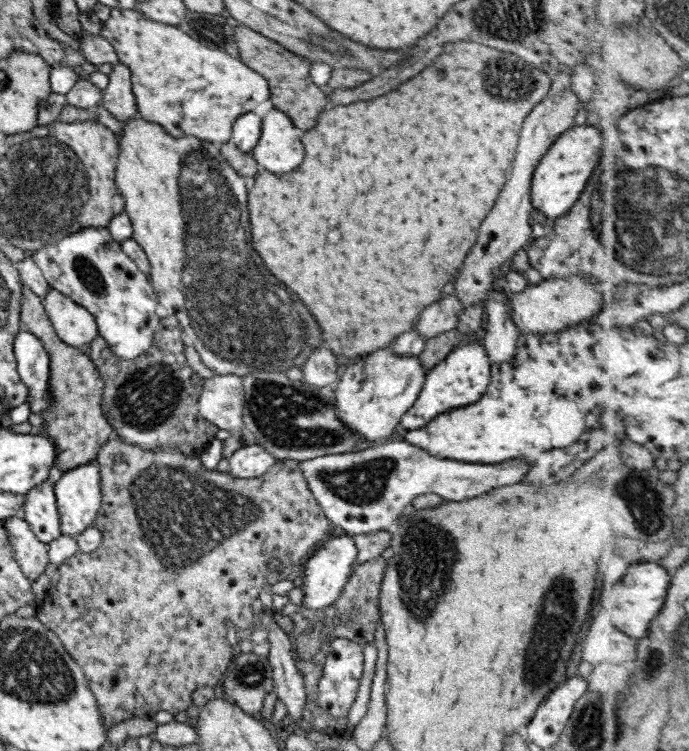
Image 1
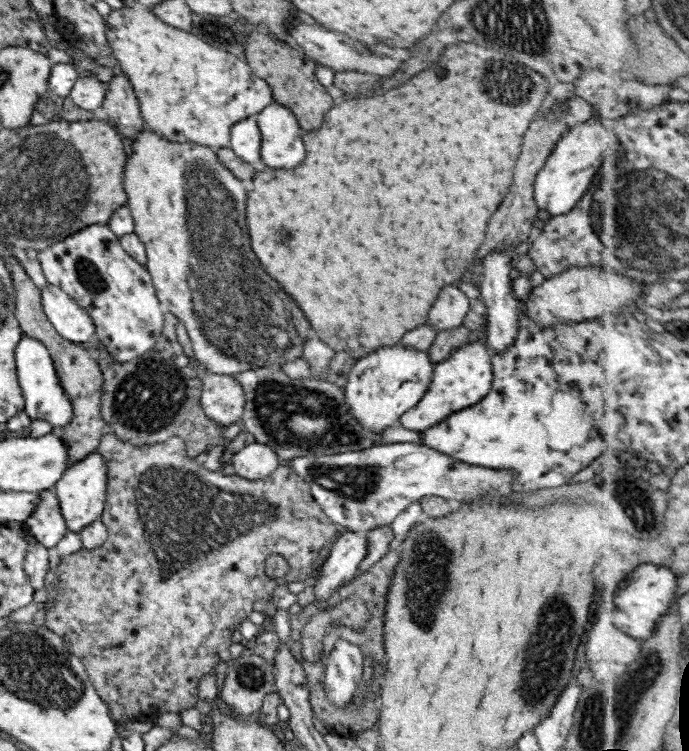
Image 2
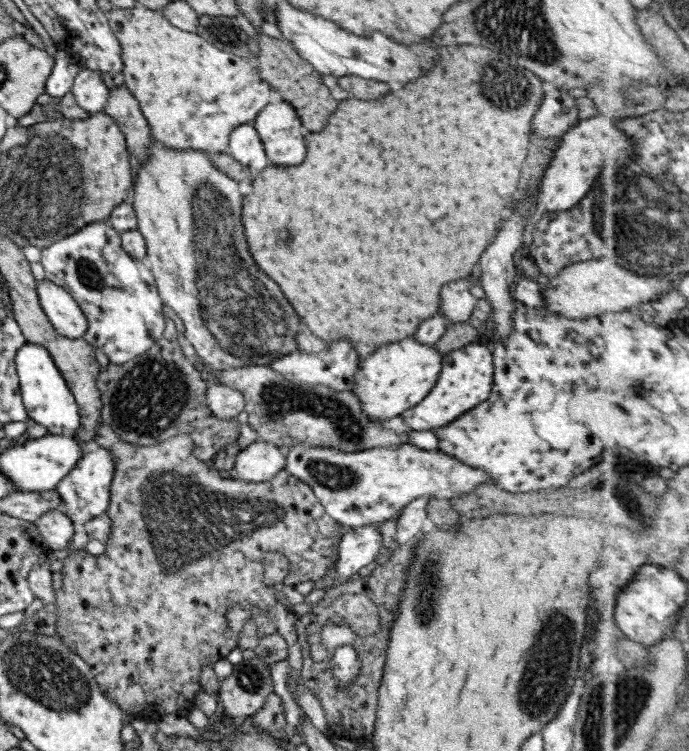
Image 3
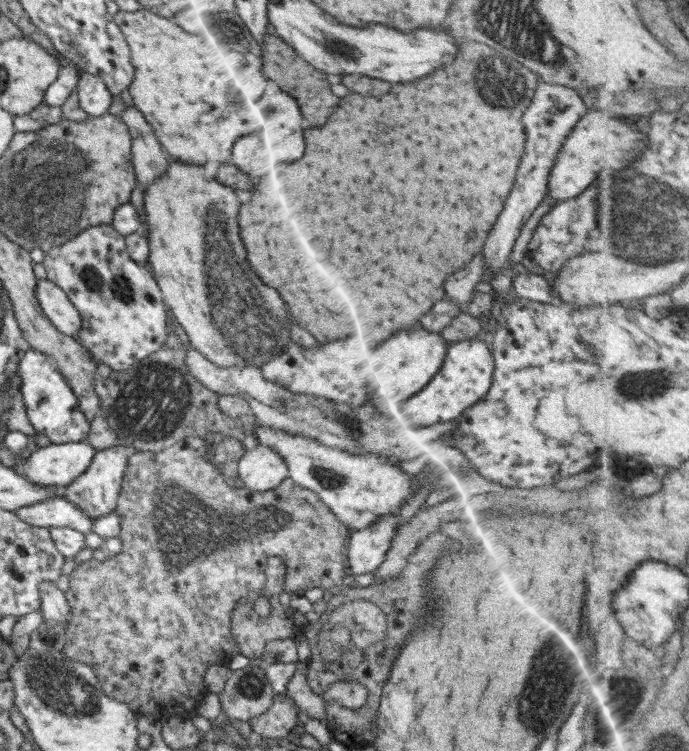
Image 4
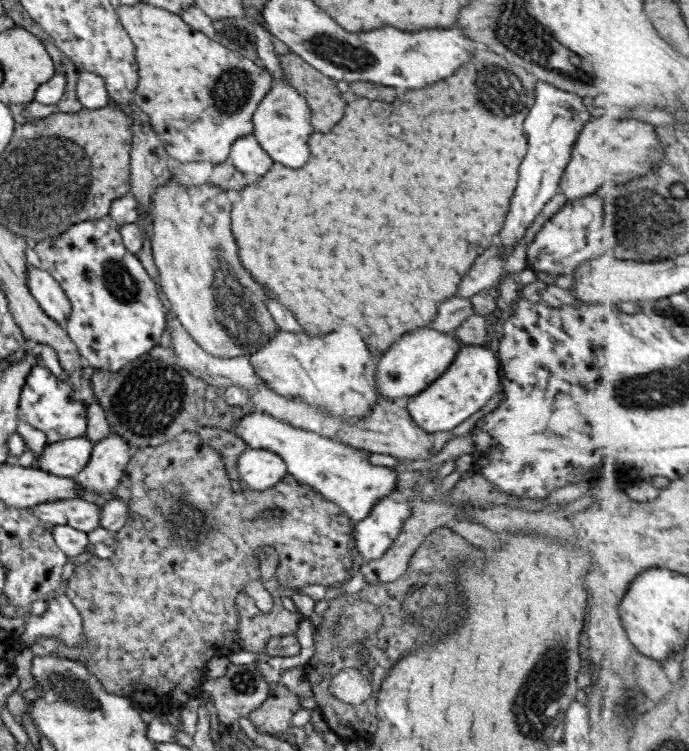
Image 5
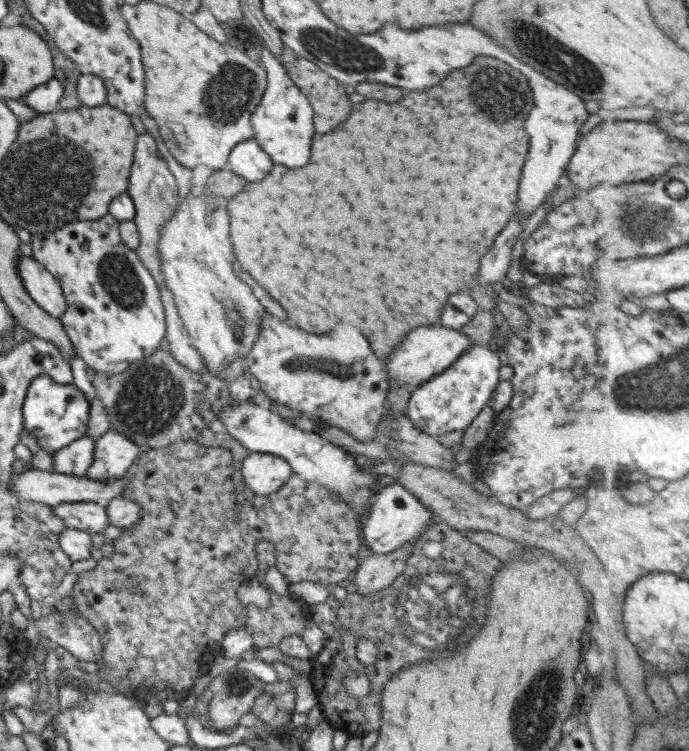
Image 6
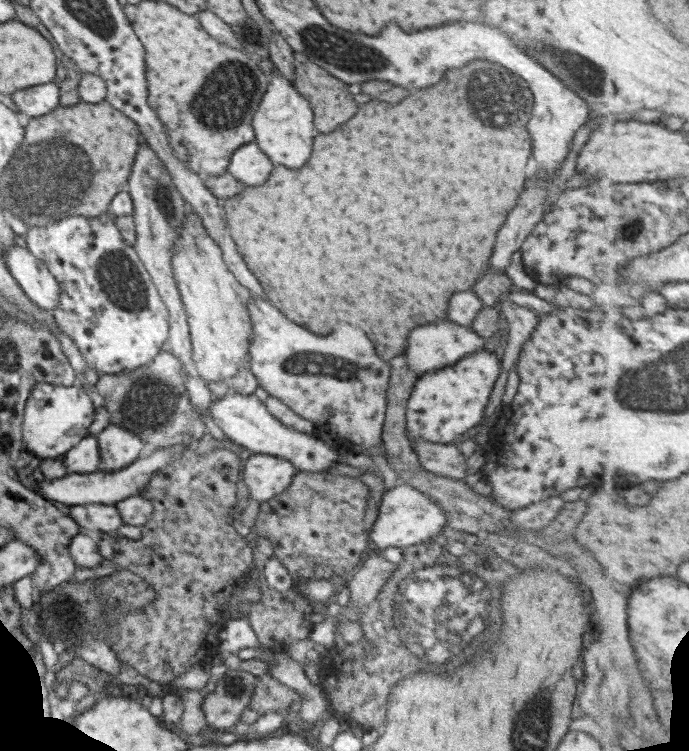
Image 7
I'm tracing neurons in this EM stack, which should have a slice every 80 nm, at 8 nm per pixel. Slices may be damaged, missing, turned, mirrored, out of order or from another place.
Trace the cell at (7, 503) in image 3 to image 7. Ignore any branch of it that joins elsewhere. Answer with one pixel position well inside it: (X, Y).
(93, 517)

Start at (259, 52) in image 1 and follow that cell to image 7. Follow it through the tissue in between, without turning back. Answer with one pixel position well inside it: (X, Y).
(333, 104)

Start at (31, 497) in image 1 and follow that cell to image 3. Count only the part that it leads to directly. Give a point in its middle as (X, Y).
(56, 529)

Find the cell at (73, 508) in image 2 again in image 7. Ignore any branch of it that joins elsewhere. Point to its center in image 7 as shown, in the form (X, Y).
(118, 448)

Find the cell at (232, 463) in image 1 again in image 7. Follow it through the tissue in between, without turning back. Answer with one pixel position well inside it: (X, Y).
(266, 477)

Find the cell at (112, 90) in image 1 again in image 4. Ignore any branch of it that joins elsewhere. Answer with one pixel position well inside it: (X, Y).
(150, 161)

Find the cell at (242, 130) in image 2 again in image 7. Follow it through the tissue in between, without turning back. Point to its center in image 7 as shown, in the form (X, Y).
(249, 163)

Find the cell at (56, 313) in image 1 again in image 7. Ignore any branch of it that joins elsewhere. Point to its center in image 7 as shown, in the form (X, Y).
(41, 287)

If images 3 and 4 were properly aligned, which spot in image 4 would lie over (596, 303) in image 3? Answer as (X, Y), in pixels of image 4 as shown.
(593, 298)

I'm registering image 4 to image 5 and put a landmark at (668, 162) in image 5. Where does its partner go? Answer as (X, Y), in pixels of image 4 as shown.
(665, 157)

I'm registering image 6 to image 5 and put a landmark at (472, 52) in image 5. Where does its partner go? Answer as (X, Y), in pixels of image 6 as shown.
(472, 52)

